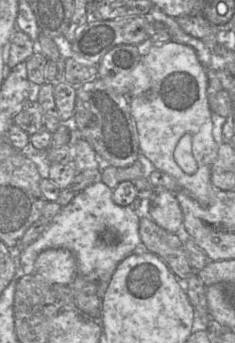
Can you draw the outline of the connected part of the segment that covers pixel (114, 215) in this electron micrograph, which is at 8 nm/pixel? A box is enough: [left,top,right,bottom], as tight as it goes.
[20,181,144,300]

